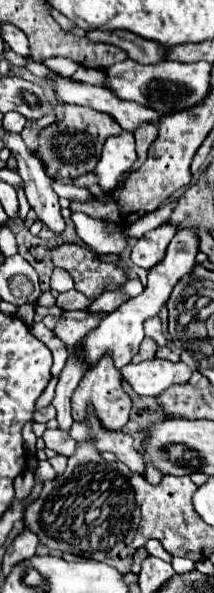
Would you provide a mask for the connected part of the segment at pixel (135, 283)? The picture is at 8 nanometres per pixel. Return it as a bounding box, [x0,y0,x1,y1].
[119,279,143,299]

